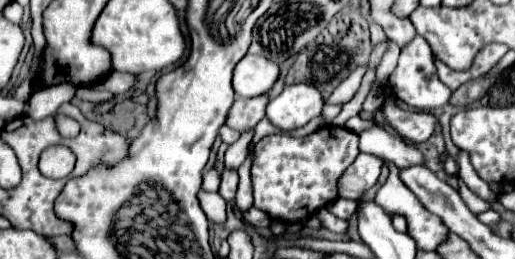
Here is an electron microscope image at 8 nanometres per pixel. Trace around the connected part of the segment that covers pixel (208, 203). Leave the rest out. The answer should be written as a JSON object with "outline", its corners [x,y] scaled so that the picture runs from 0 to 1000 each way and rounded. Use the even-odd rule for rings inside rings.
{"outline":[[[388,737],[384,768],[388,768],[388,792],[392,792],[392,815],[400,822],[400,838],[412,861],[435,861],[439,853],[439,776],[431,768],[427,745]]]}

